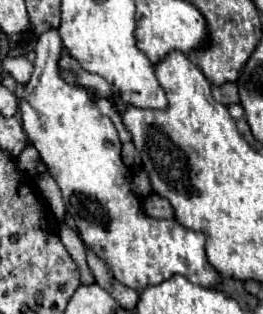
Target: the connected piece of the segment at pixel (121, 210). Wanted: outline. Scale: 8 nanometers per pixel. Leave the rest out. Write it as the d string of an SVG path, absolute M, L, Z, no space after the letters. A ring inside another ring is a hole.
M58 30L38 36L34 50L34 72L20 100L22 128L40 152L50 176L58 182L82 242L106 262L118 282L136 292L162 284L174 274L184 274L204 288L216 288L222 278L206 258L206 236L184 228L178 220L152 220L142 210L140 198L132 192L132 176L122 162L122 144L112 120L100 114L86 90L68 86L58 76L58 56L62 52Z

